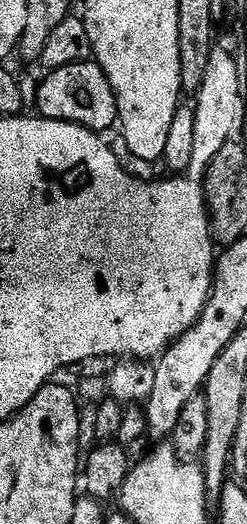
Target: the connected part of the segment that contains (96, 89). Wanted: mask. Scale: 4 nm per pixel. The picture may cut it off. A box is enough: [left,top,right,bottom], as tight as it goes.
[36,62,117,134]

